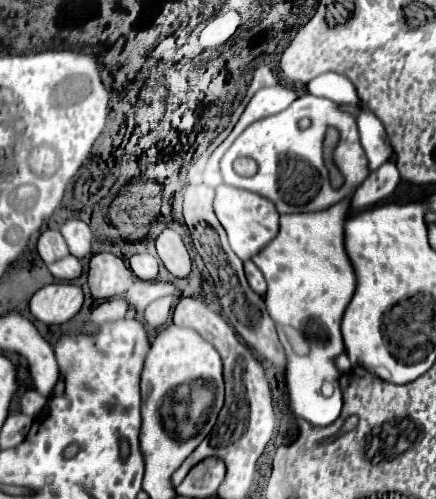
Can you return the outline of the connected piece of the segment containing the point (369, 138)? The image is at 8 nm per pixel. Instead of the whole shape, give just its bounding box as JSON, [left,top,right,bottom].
[357,109,391,169]

